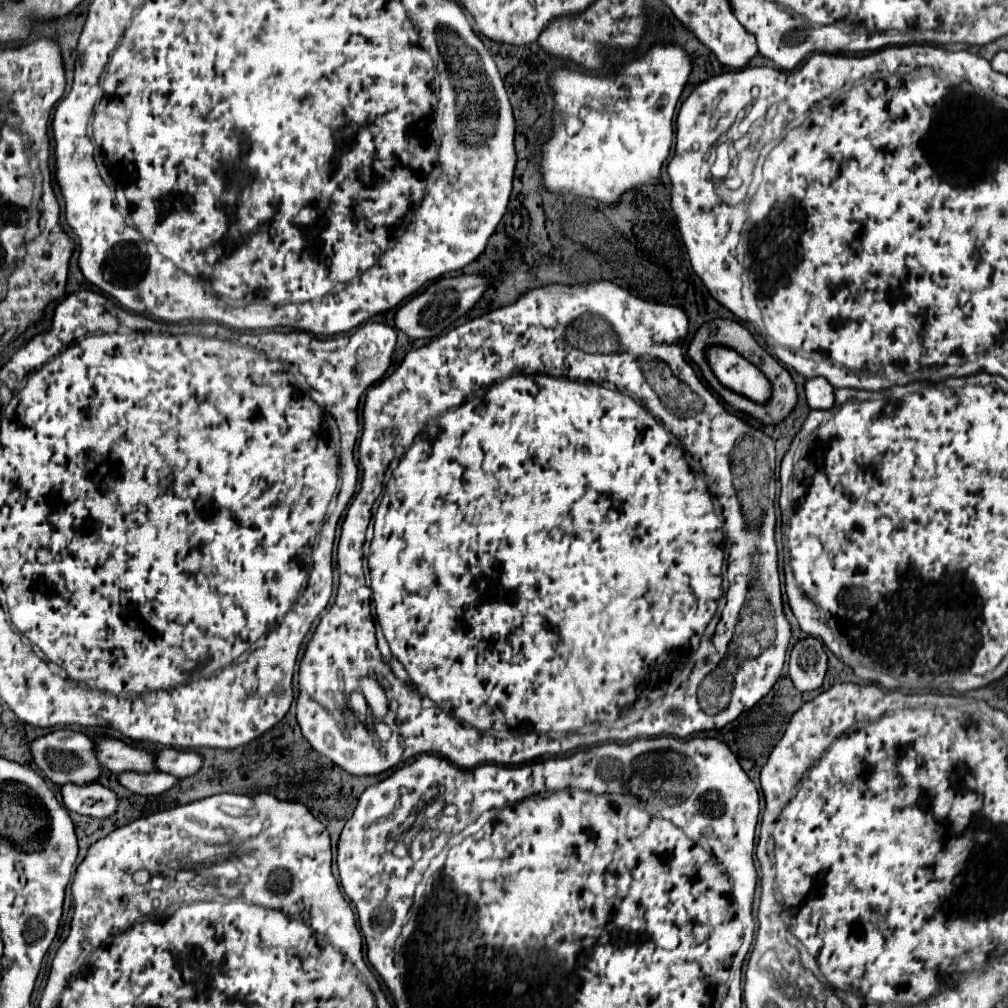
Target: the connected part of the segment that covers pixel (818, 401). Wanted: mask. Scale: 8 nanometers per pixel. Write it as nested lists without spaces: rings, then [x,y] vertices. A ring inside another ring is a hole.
[[[810,378],[804,384],[806,400],[810,408],[816,410],[830,410],[834,404],[834,388],[826,378]]]

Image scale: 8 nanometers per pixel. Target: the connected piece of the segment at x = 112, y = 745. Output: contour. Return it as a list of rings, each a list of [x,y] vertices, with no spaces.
[[[102,738],[96,740],[98,748],[96,748],[96,756],[100,760],[100,764],[114,772],[154,772],[156,770],[156,756],[144,750],[136,750],[120,740],[114,738]]]

